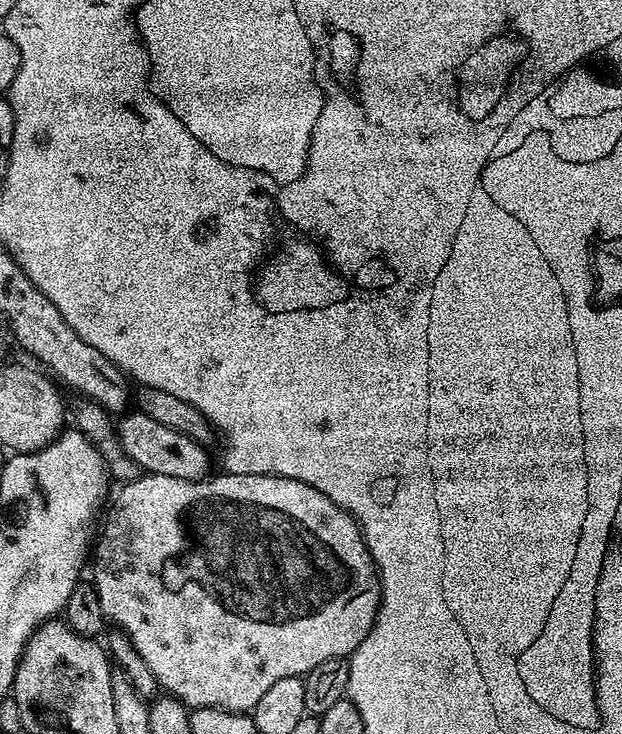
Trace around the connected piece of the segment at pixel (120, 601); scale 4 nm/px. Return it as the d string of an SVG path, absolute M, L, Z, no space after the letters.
M142 474L137 480L121 483L118 488L120 493L111 497L108 517L106 512L94 544L94 559L90 564L91 583L101 603L105 621L109 625L116 624L112 626L128 636L134 650L142 656L142 661L153 671L159 687L167 695L182 701L190 710L223 708L225 712L248 714L256 707L258 698L262 698L262 694L266 694L278 678L303 678L322 662L351 657L353 650L374 626L380 605L380 576L376 573L376 564L364 535L360 533L360 525L350 513L330 502L326 494L314 490L314 486L281 476L219 475L212 474L203 480L187 480Z

